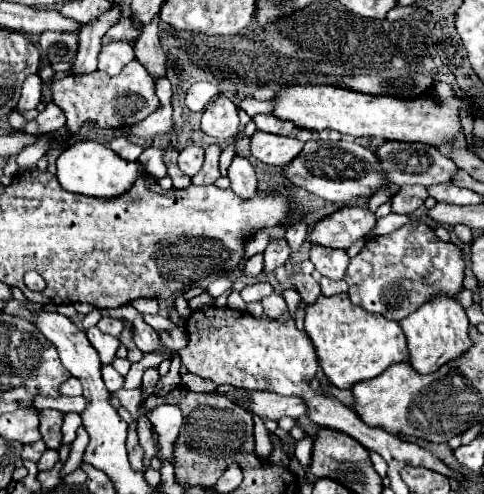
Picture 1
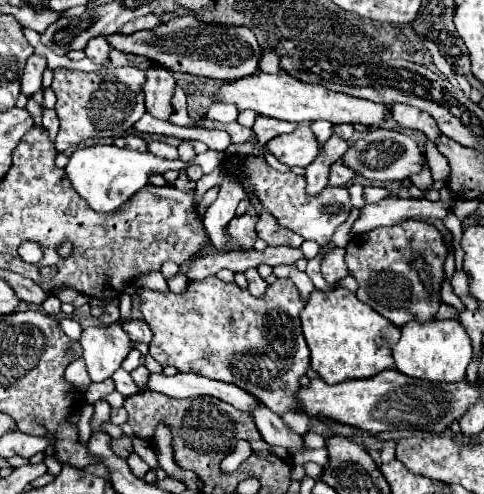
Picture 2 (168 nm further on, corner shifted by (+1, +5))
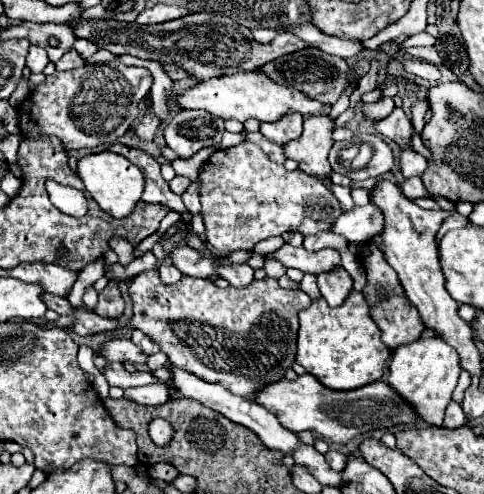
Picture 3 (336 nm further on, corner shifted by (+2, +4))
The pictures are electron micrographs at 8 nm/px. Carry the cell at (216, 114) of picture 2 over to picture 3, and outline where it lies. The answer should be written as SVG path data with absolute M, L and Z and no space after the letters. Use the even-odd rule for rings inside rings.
M182 111L164 129L166 145L182 159L190 159L202 147L218 145L224 133L224 119L204 111Z

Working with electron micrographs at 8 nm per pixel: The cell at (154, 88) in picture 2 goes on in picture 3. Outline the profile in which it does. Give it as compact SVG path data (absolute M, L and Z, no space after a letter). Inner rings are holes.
M146 99L146 105L144 105L144 119L140 119L140 123L138 123L138 127L136 127L136 135L138 135L140 139L150 141L150 139L154 137L154 133L158 131L160 123L162 123L162 121L160 121L160 119L154 115L154 111L152 111L152 101Z

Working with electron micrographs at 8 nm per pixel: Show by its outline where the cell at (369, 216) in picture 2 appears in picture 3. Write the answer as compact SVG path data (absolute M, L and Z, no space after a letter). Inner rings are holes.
M372 203L364 207L354 207L352 211L344 211L332 225L332 231L344 235L348 243L370 241L372 237L382 233L382 229L384 229L384 215Z

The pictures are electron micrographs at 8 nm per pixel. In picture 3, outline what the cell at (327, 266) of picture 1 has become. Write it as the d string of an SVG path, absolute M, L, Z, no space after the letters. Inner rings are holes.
M344 267L332 269L332 273L318 275L318 289L330 307L344 303L346 295L352 291L352 277Z

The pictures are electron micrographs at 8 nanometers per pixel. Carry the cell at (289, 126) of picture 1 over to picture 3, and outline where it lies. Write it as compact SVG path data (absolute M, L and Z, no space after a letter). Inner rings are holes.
M288 113L280 121L274 123L260 123L260 133L278 145L284 145L292 139L296 139L302 133L302 115L300 113Z

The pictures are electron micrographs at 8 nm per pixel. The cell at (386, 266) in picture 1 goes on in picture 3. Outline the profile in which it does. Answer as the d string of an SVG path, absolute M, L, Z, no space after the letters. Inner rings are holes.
M370 241L370 243L364 243L362 245L360 255L364 257L364 261L360 261L360 263L362 263L364 271L366 271L366 285L362 289L362 295L368 301L372 319L376 321L376 325L382 331L382 341L390 349L396 349L396 347L400 347L404 343L410 343L410 341L420 339L420 335L424 331L424 323L420 321L420 313L408 301L408 297L404 293L404 287L400 285L400 281L396 277L396 271L388 265L382 249L374 241Z

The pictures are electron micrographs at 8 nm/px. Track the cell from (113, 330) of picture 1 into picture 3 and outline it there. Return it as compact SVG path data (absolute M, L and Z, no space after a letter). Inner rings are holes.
M114 281L108 283L108 287L100 293L100 301L98 301L98 307L94 309L96 315L100 317L106 317L106 319L118 319L124 311L124 299L116 287Z

